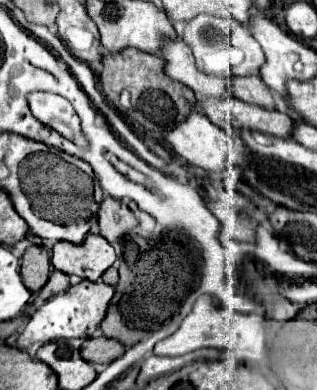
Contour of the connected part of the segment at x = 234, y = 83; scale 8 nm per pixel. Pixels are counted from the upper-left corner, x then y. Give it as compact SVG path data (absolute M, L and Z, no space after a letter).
M231 77L229 79L229 91L241 101L261 105L265 109L275 109L273 93L261 81L261 77Z

